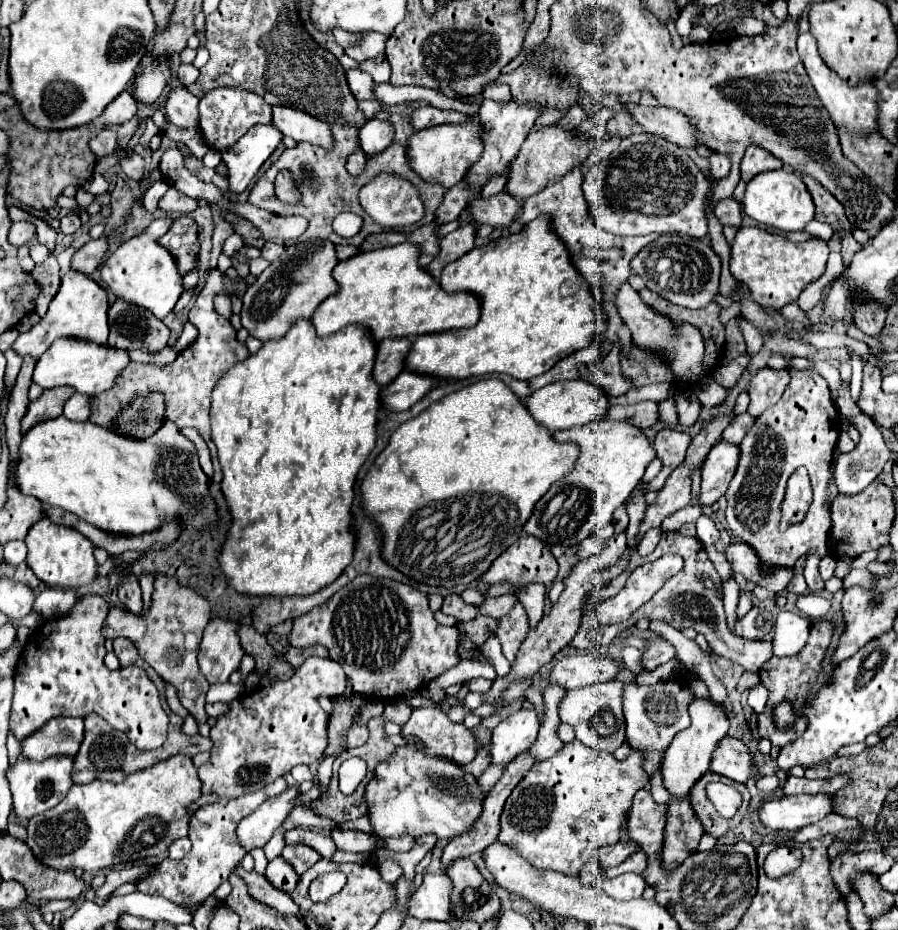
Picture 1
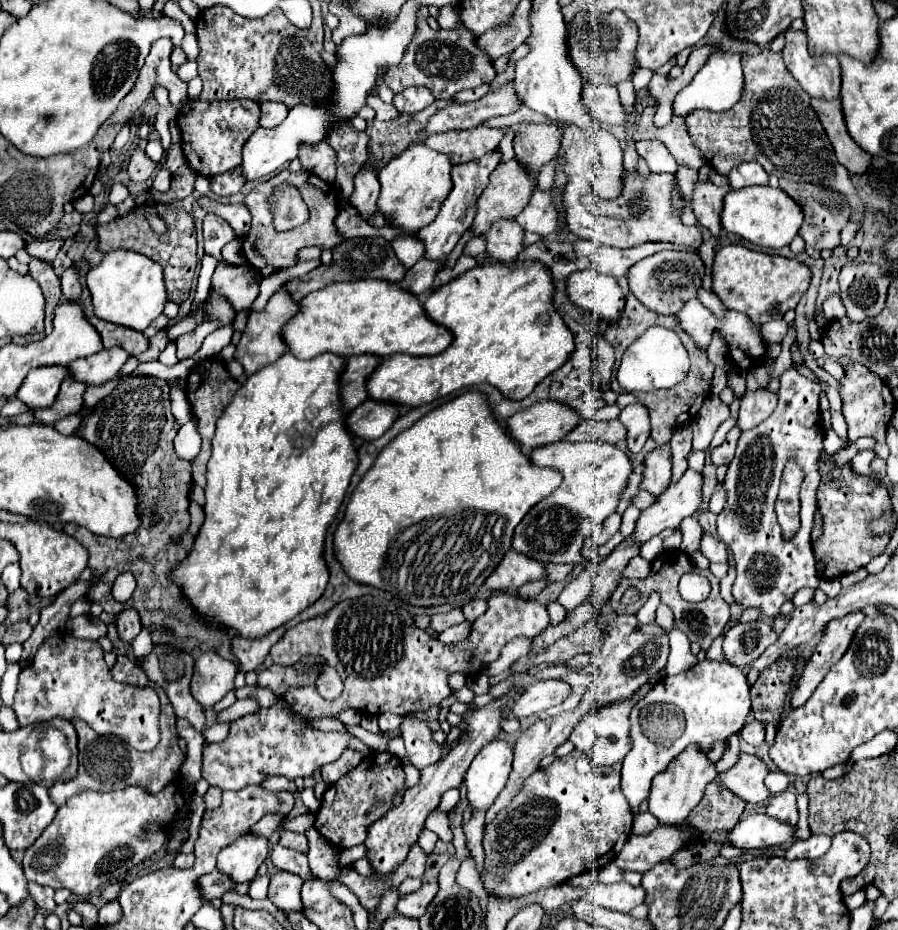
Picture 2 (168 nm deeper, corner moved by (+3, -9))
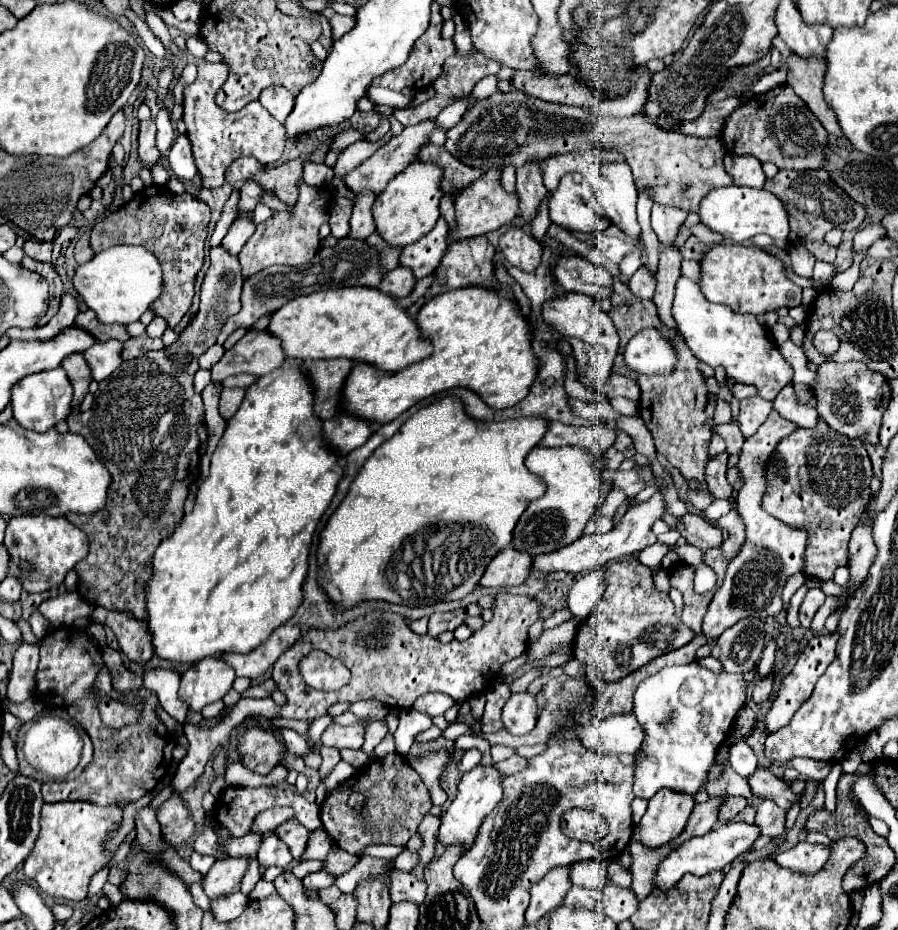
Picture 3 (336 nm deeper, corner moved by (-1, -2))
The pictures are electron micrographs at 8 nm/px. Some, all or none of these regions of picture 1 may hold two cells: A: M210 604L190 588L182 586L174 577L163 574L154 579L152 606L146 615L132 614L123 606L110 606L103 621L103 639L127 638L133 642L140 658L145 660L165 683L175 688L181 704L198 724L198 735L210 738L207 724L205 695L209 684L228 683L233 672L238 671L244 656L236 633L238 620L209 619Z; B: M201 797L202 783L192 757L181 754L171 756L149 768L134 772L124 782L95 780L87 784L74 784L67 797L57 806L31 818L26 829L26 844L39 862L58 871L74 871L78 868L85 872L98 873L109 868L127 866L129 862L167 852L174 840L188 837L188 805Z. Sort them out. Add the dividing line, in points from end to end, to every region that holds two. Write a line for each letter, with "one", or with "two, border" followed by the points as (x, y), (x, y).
A: two, border (210, 620), (202, 632), (196, 657), (196, 664), (200, 673), (209, 683)
B: one

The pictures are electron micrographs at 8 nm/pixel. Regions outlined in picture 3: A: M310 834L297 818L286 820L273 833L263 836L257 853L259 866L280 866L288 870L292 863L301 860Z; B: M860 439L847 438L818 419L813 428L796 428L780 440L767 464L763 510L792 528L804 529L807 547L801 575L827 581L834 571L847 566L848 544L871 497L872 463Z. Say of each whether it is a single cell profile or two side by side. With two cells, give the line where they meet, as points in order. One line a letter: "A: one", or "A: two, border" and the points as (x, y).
A: two, border (273, 832), (287, 847), (294, 861)
B: one

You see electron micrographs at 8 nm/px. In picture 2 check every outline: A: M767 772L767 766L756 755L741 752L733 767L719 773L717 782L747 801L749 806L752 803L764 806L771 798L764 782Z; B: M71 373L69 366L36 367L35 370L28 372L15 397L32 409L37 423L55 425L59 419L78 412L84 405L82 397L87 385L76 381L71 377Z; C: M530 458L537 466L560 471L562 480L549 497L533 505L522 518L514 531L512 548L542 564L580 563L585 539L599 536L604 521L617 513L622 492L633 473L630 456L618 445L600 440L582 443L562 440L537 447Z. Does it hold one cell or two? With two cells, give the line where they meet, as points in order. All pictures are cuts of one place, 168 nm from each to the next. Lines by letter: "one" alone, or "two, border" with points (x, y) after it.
A: one
B: two, border (70, 377), (67, 377), (60, 384), (55, 399), (49, 406), (37, 407), (32, 410)
C: one

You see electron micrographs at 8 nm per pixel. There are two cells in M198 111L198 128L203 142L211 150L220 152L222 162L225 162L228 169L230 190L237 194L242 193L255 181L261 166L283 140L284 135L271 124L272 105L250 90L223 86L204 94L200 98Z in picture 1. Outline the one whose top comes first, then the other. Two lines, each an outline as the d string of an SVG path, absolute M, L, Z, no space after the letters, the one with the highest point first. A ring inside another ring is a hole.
M232 86L215 88L204 94L203 98L200 98L198 111L198 128L203 136L203 142L217 152L231 148L252 126L272 123L272 105L269 105L259 94Z
M270 123L256 124L243 134L231 148L220 152L228 169L228 184L234 193L242 193L255 181L259 169L271 156L283 134Z

